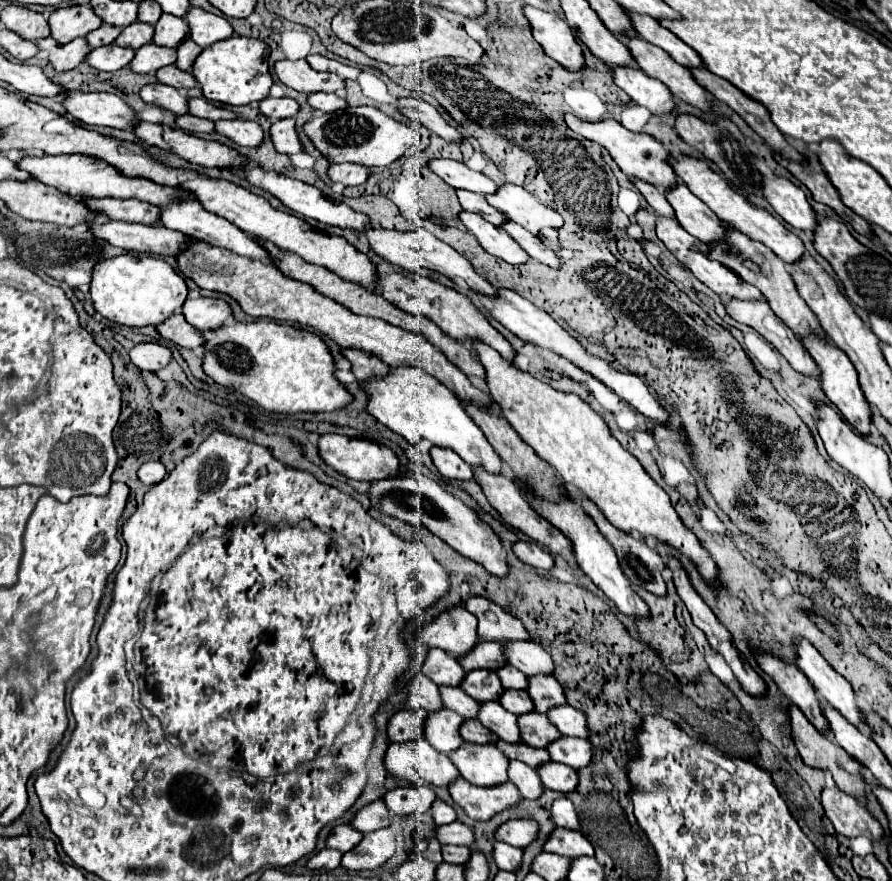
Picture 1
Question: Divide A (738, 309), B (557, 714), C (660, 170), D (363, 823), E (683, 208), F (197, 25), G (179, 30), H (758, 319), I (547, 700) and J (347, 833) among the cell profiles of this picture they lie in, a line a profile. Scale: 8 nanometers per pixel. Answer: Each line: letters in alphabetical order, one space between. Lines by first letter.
A H
B
C
D
E
F
G
I
J

